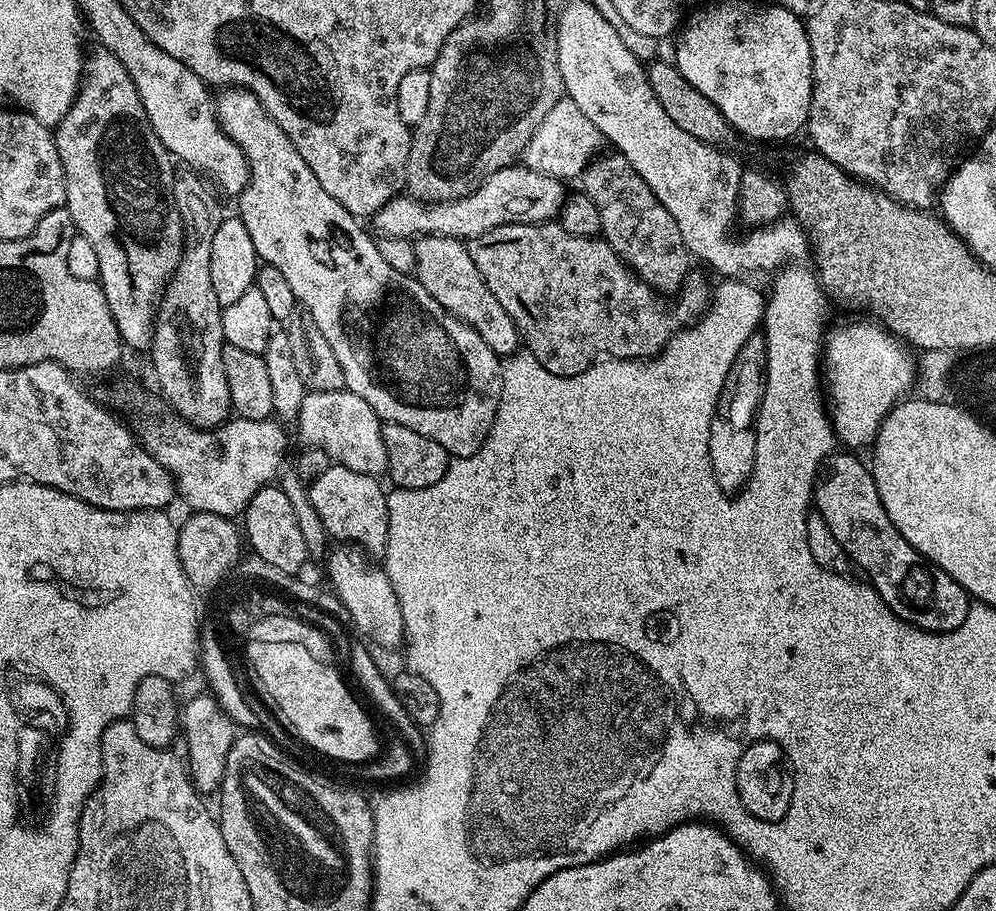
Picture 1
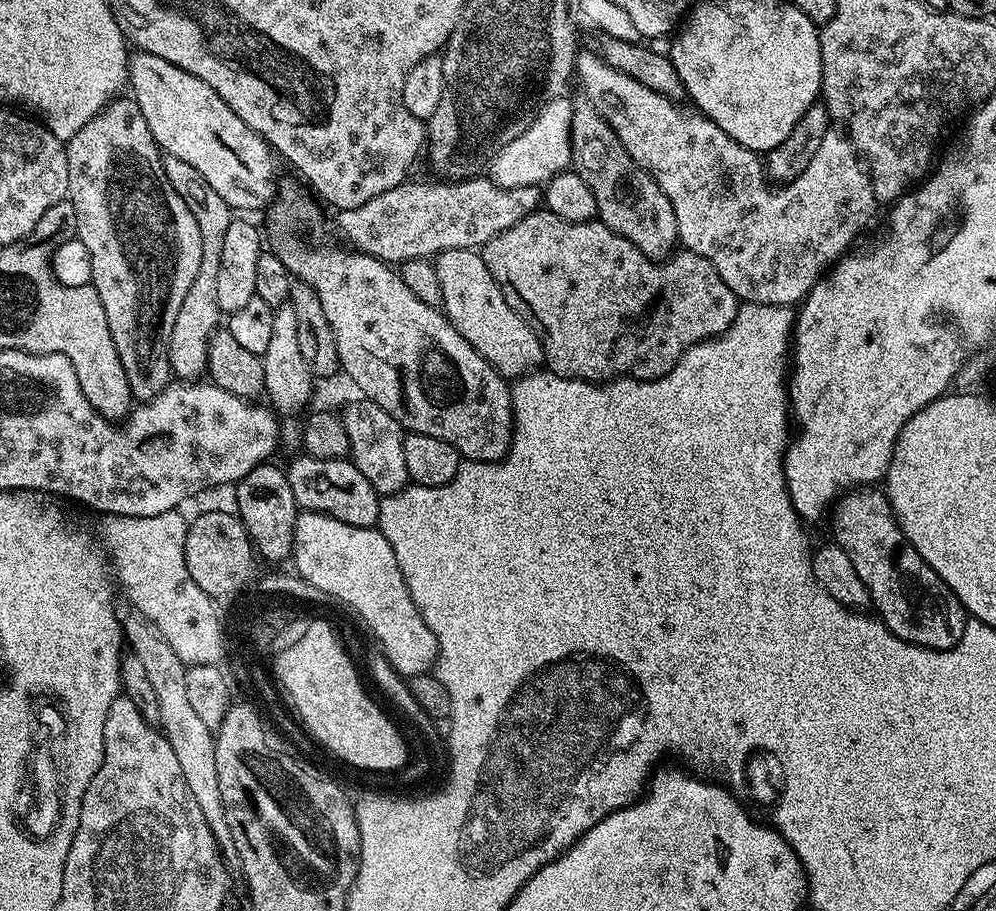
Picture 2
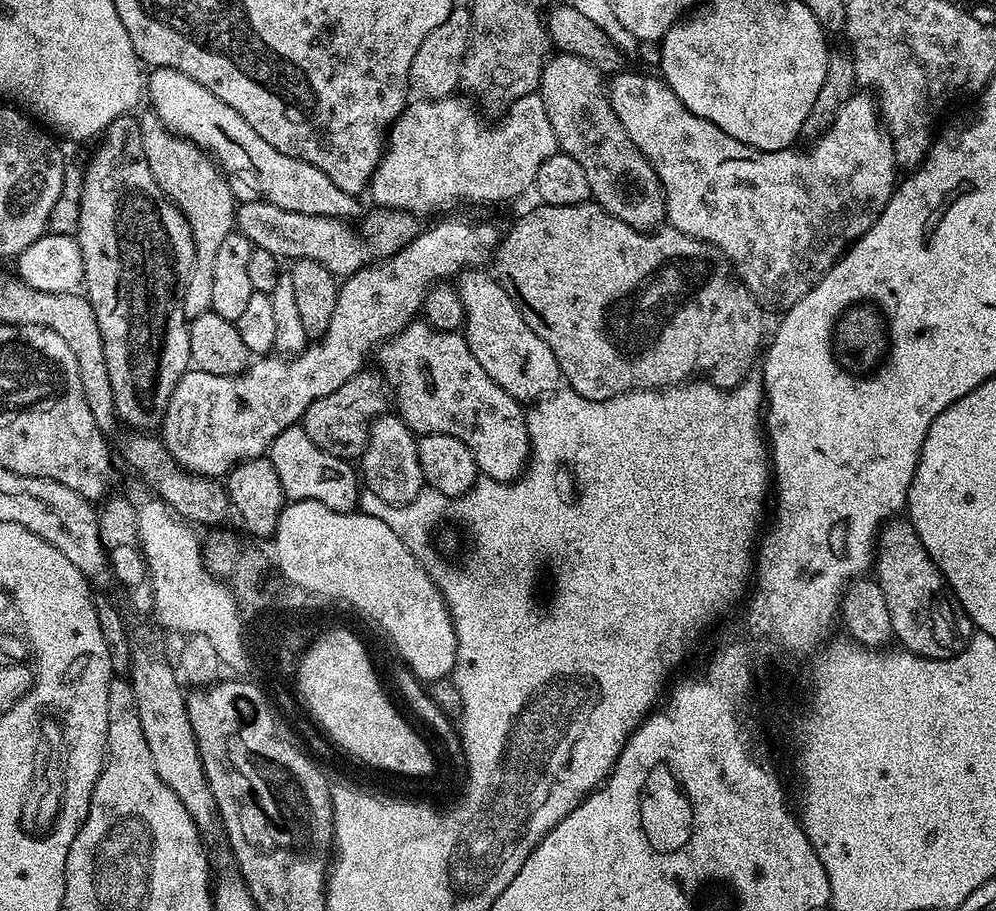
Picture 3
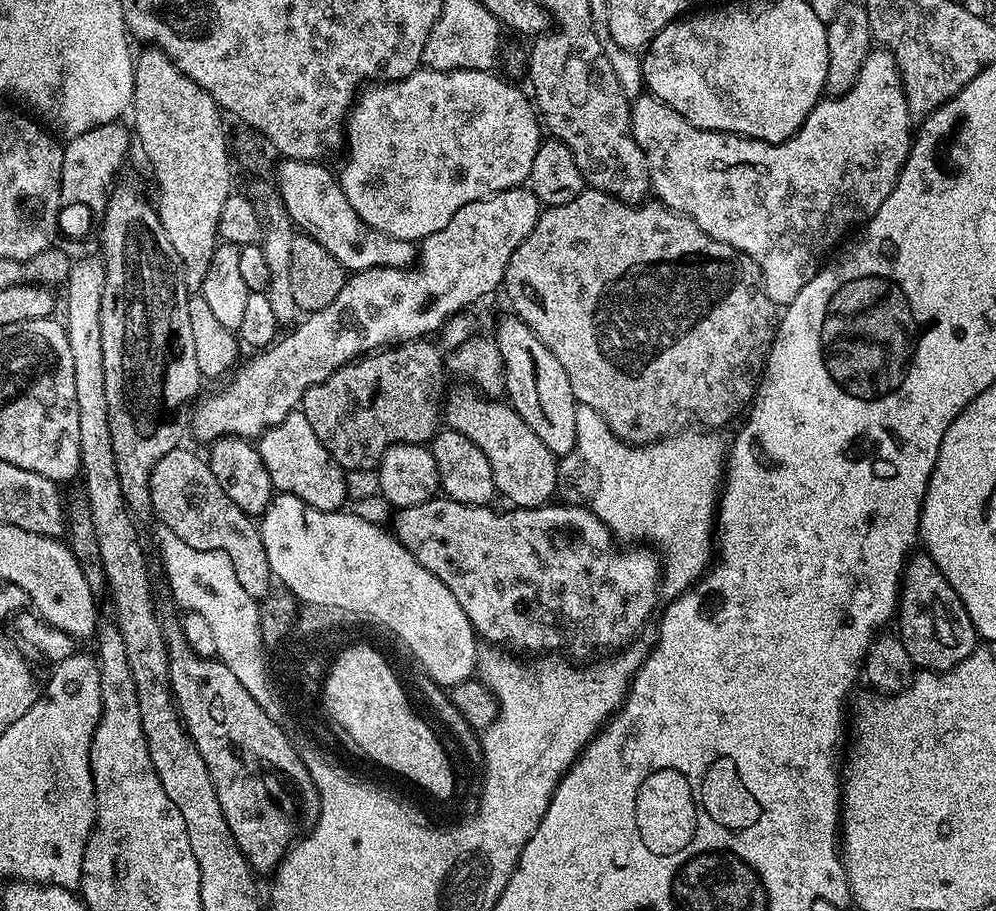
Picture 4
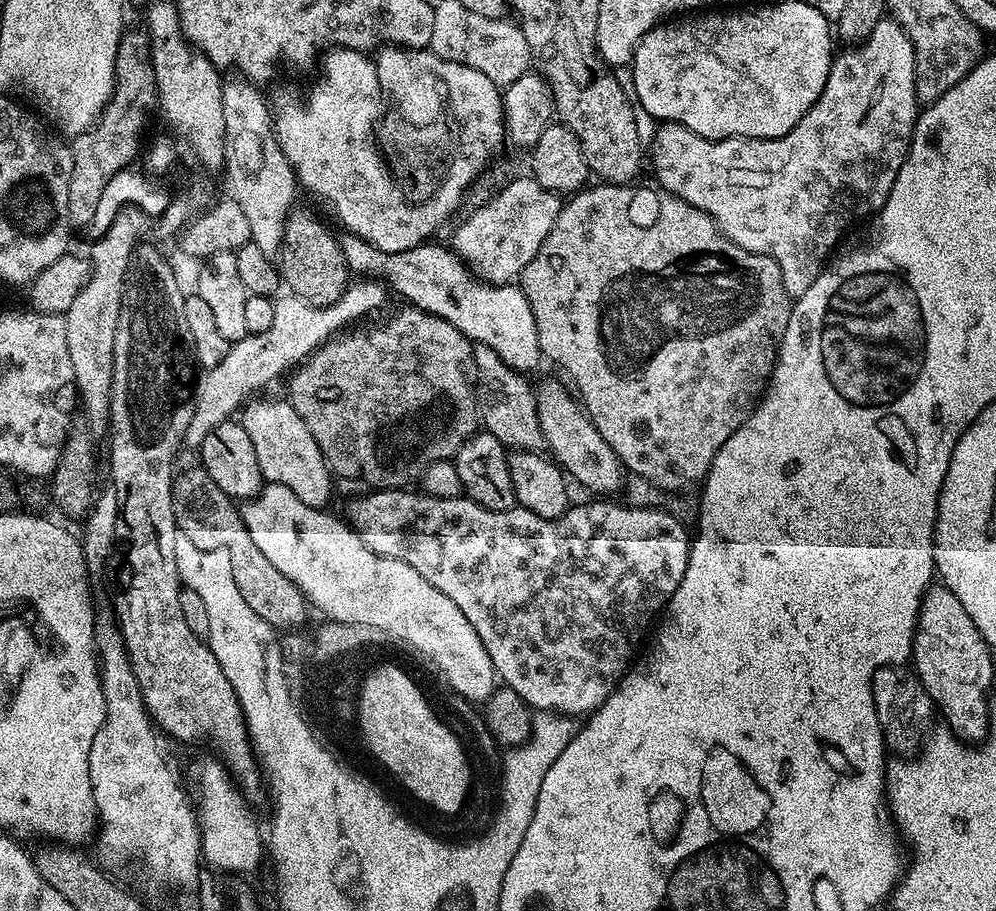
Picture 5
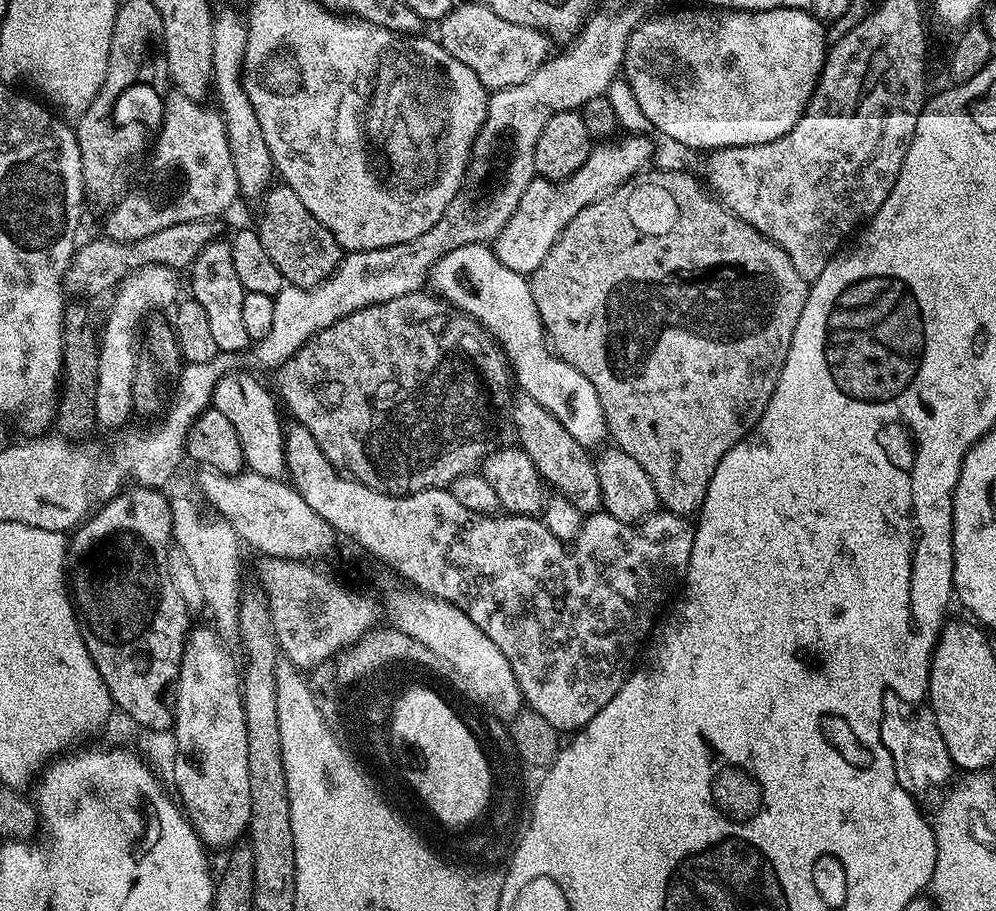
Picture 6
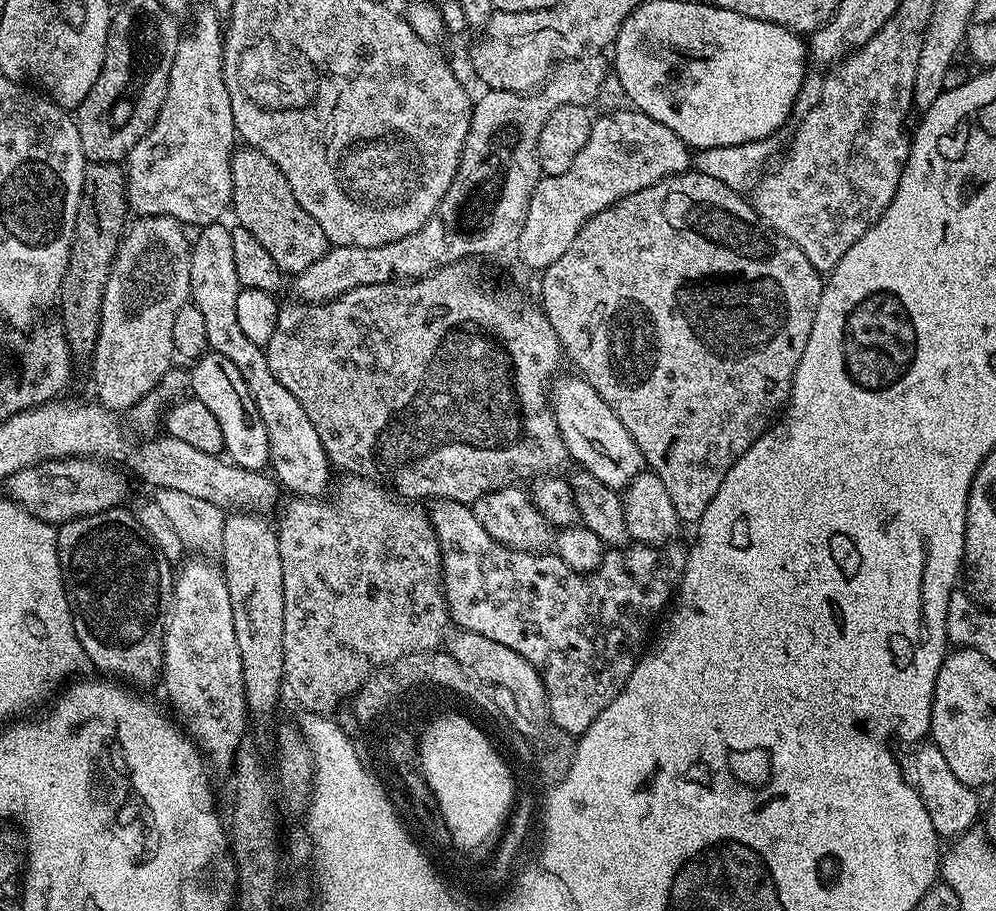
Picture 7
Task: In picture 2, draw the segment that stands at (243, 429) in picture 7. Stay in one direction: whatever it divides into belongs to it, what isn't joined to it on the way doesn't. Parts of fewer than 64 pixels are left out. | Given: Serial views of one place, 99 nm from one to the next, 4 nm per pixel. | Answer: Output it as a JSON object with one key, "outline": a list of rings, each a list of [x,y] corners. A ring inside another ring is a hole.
{"outline":[[[300,454],[300,457],[292,465],[287,465],[286,471],[290,490],[294,490],[297,509],[325,512],[328,516],[338,518],[338,522],[346,522],[350,526],[358,526],[359,528],[375,528],[379,525],[382,497],[379,492],[374,490],[374,486],[366,478],[366,474],[362,474],[362,470],[358,470],[351,459],[319,460],[307,454]]]}

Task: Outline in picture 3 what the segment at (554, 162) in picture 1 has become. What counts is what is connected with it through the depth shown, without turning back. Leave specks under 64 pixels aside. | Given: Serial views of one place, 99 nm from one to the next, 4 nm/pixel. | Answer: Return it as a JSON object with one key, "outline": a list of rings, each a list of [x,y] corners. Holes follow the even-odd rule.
{"outline":[[[453,94],[444,97],[443,100],[416,98],[405,107],[403,114],[394,121],[386,133],[384,154],[380,157],[380,165],[376,167],[372,175],[370,193],[372,192],[373,205],[381,208],[392,208],[395,212],[410,212],[417,218],[423,218],[423,216],[430,215],[431,212],[440,212],[443,208],[458,203],[459,200],[482,200],[486,204],[492,204],[495,200],[512,200],[515,196],[522,195],[527,188],[529,191],[535,185],[538,166],[542,166],[542,162],[546,162],[546,158],[550,158],[558,150],[554,138],[554,126],[550,126],[550,118],[546,114],[546,106],[542,102],[542,98],[538,94],[518,98],[513,104],[507,105],[506,111],[503,113],[505,116],[497,124],[492,124],[489,128],[480,128],[480,120],[476,117],[471,102],[459,100],[458,97],[459,95]]]}

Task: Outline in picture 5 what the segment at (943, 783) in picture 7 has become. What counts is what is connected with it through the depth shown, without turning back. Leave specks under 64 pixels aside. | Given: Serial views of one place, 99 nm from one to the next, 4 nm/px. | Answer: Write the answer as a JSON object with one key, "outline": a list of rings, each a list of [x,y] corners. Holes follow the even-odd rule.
{"outline":[[[904,666],[879,668],[872,679],[874,706],[878,714],[880,729],[884,731],[884,743],[896,751],[900,758],[912,758],[923,749],[929,735],[928,723],[934,716],[934,705],[930,694],[916,677],[915,671]],[[908,671],[908,672],[907,672]]]}

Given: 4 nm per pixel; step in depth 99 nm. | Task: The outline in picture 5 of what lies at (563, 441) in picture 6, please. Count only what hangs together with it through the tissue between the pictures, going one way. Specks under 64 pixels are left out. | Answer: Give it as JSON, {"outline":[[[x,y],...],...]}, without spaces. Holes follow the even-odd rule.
{"outline":[[[478,344],[472,350],[474,386],[477,393],[479,423],[494,434],[503,446],[519,451],[541,451],[545,447],[544,435],[538,422],[535,391],[526,382],[527,377],[508,367],[494,350]],[[475,368],[476,372],[475,372]]]}

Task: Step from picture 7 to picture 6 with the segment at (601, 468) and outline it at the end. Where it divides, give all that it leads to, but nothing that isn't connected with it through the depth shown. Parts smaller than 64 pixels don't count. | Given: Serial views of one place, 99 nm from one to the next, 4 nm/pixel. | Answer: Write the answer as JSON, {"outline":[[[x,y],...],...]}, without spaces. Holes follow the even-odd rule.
{"outline":[[[487,243],[467,244],[443,256],[428,273],[426,284],[440,299],[474,317],[492,335],[508,358],[511,375],[515,383],[516,380],[520,383],[520,392],[548,410],[575,442],[587,450],[596,450],[609,439],[598,390],[594,390],[590,378],[586,378],[582,370],[574,370],[553,353],[525,273],[502,266]]]}

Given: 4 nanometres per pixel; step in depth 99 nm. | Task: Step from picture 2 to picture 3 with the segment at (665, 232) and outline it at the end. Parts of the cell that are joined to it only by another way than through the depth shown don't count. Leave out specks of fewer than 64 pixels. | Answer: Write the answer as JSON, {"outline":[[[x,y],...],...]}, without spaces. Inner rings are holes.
{"outline":[[[560,52],[545,60],[538,95],[546,106],[550,126],[554,126],[559,151],[574,158],[586,173],[591,199],[614,218],[626,222],[626,226],[634,226],[639,232],[652,232],[666,220],[664,187],[654,166],[630,142],[630,134],[618,122],[608,89],[605,73],[600,69],[569,52]]]}

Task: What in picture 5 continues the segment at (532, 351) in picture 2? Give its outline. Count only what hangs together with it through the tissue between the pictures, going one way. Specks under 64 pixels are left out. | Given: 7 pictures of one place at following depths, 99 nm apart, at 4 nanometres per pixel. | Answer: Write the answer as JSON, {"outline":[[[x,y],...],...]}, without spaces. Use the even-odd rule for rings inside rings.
{"outline":[[[544,380],[540,388],[538,386],[535,389],[538,422],[547,451],[573,481],[576,479],[582,487],[589,488],[592,494],[612,494],[608,492],[618,491],[620,483],[621,488],[625,483],[625,469],[614,450],[606,446],[606,438],[602,438],[602,434],[598,434],[592,425],[588,413],[577,403],[573,393],[569,392],[556,380]]]}

